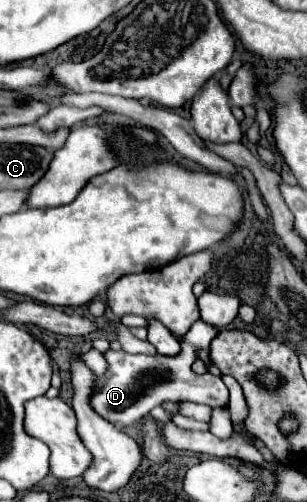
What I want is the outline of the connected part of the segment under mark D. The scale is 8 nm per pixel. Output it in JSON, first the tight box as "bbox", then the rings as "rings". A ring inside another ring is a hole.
{"bbox":[91,322,229,428],"rings":[[[195,322],[191,330],[183,336],[181,342],[181,354],[177,356],[145,356],[145,354],[129,354],[125,350],[105,350],[103,356],[107,360],[105,374],[95,378],[95,394],[91,396],[91,408],[109,422],[115,422],[117,428],[129,426],[139,422],[139,418],[145,418],[155,406],[163,404],[165,400],[189,400],[207,404],[211,408],[227,406],[229,404],[229,392],[227,386],[219,378],[209,372],[205,374],[193,374],[191,364],[195,362],[195,352],[199,348],[209,348],[211,340],[217,336],[217,328],[205,322]]]}

